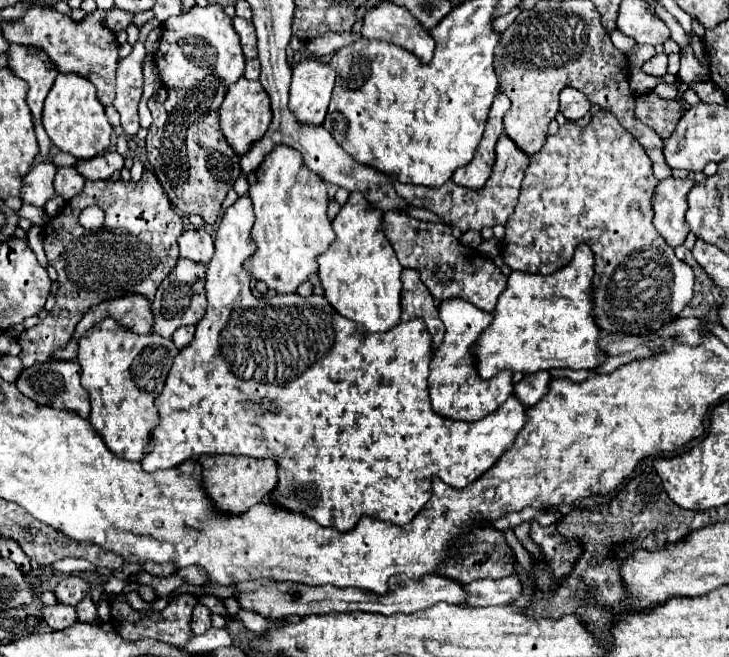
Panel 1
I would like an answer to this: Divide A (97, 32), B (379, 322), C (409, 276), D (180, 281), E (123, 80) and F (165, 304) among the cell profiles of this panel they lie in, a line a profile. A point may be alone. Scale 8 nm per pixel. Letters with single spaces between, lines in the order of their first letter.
A
B
C
D F
E

